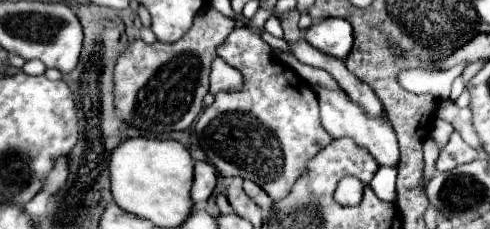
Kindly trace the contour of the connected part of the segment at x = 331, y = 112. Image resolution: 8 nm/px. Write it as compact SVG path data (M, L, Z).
M314 84L314 92L320 100L320 118L322 126L334 136L334 138L354 138L358 146L364 146L380 166L392 166L398 164L400 152L398 152L398 140L392 124L386 116L368 116L356 102L350 100L350 96L344 90L328 90L324 86Z

